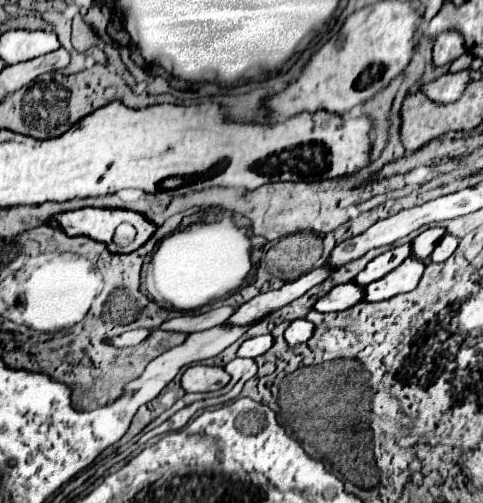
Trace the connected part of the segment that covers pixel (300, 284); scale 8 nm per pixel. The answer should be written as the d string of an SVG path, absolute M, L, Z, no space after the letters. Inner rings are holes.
M323 263L321 267L309 271L307 275L295 279L295 281L289 281L285 283L281 289L277 291L267 291L267 293L261 293L257 297L253 297L251 301L243 303L237 313L233 313L233 317L229 317L229 323L231 325L247 325L263 315L267 315L269 311L277 311L281 307L285 307L287 303L291 303L293 299L305 295L311 287L323 283L325 279L329 279L337 269L331 269L331 265Z

